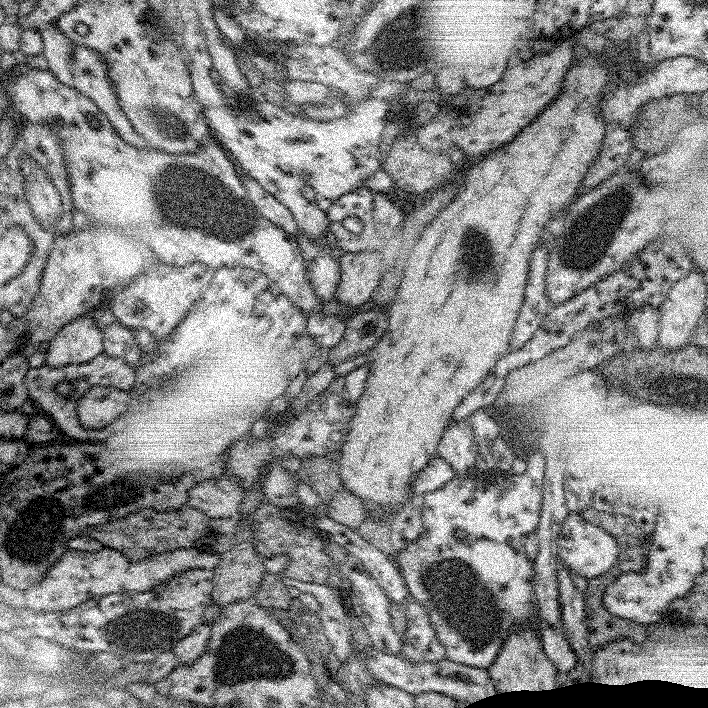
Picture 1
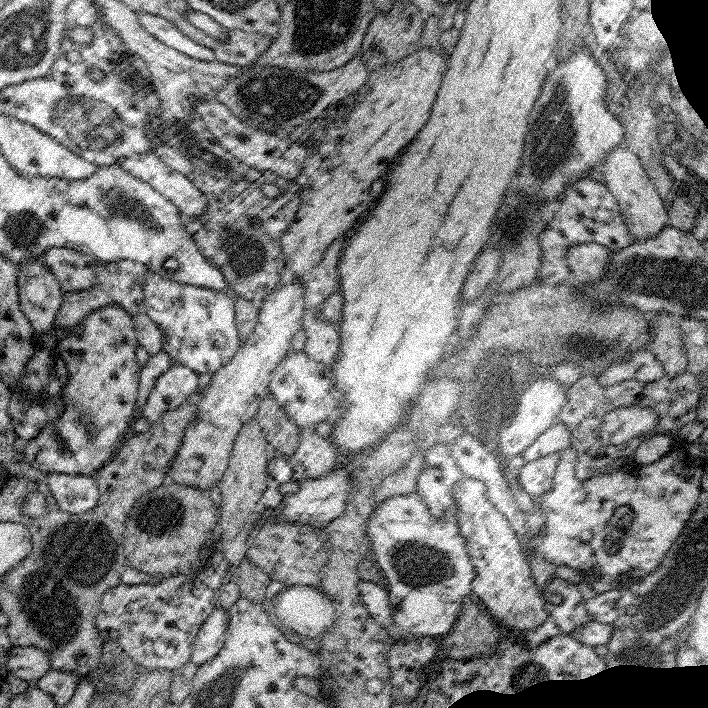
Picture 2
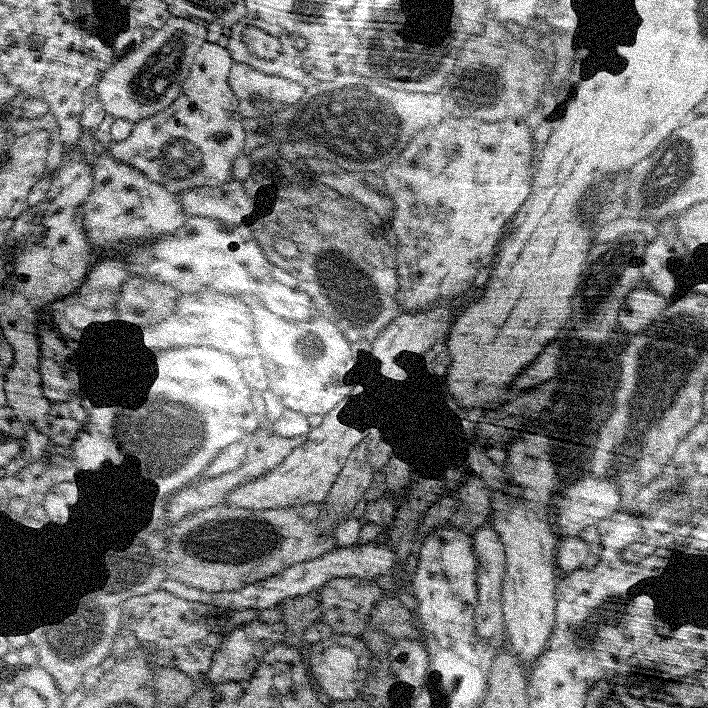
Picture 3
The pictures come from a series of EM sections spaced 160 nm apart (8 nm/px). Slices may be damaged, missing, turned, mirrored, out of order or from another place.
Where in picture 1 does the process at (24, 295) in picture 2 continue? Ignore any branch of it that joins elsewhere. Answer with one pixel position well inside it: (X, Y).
(77, 342)

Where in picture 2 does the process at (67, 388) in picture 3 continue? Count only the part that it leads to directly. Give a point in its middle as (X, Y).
(13, 341)

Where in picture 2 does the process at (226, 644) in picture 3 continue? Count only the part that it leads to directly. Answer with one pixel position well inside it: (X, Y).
(211, 640)

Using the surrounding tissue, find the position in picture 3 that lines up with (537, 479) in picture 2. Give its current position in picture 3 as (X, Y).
(596, 548)

